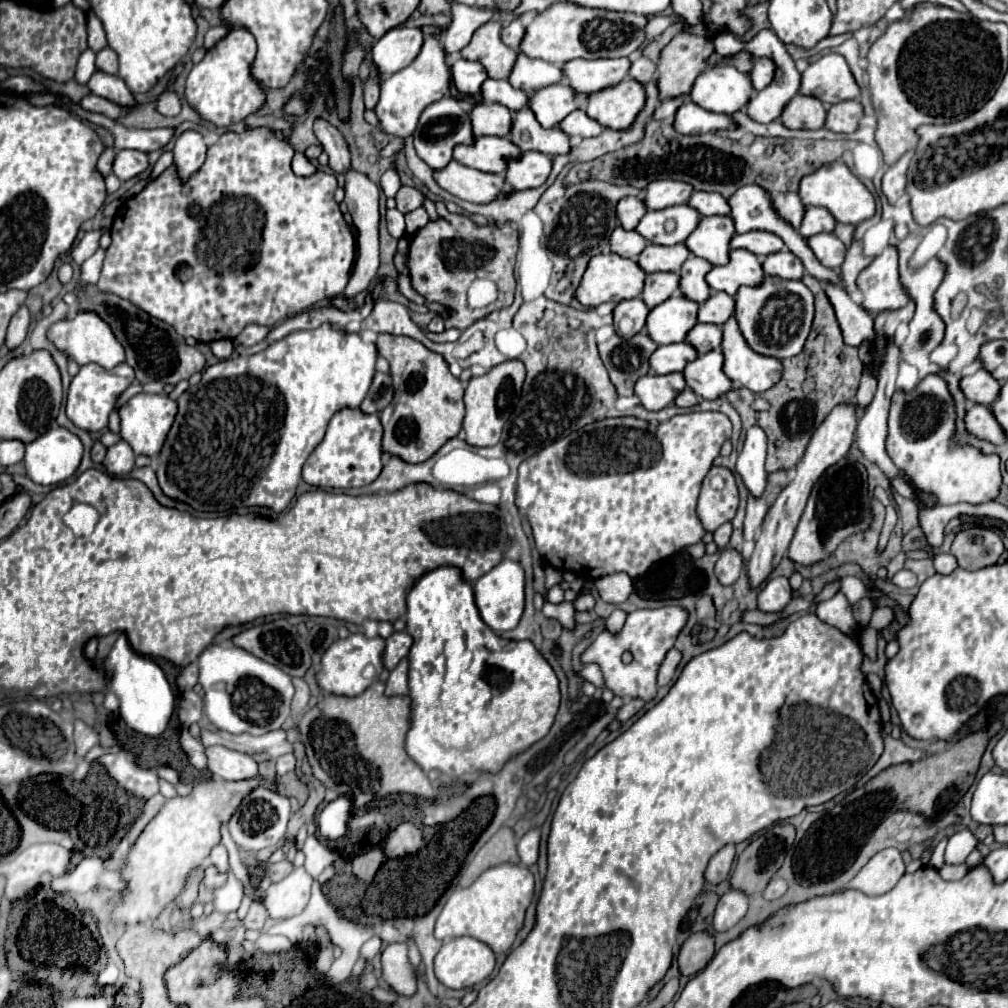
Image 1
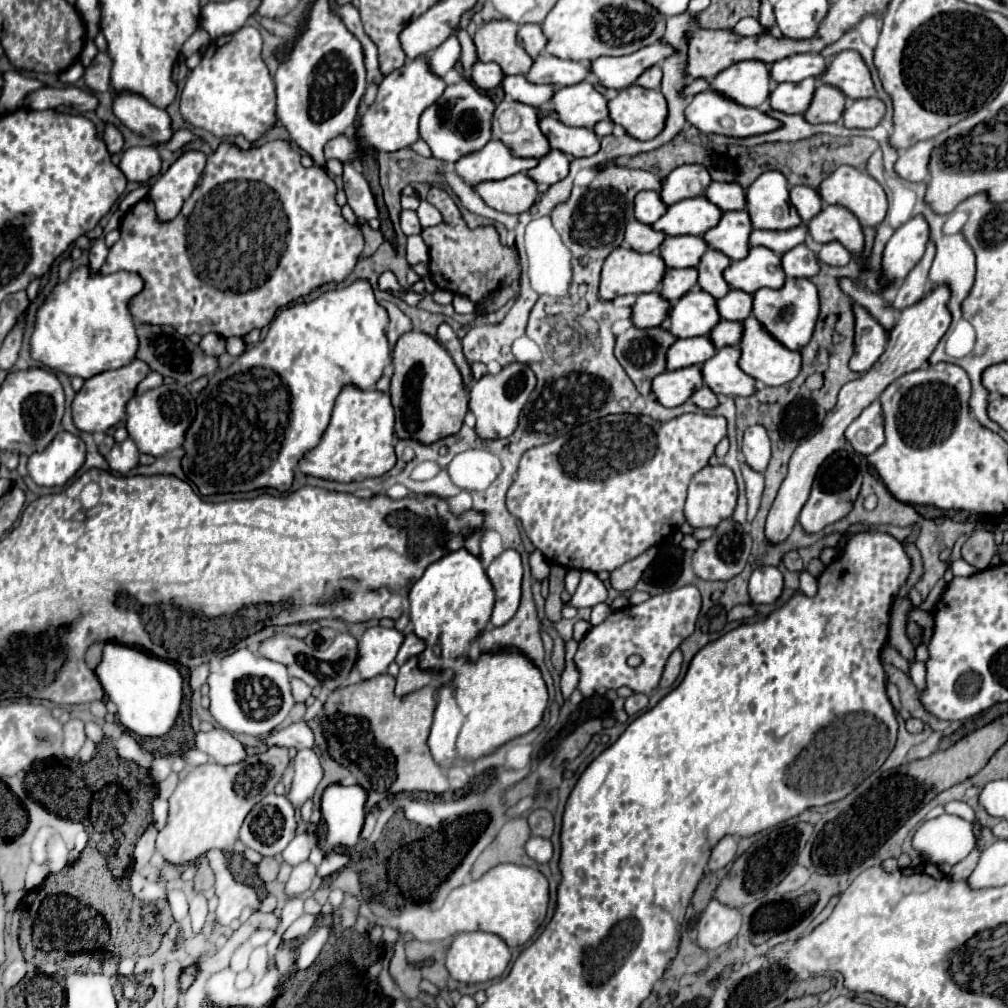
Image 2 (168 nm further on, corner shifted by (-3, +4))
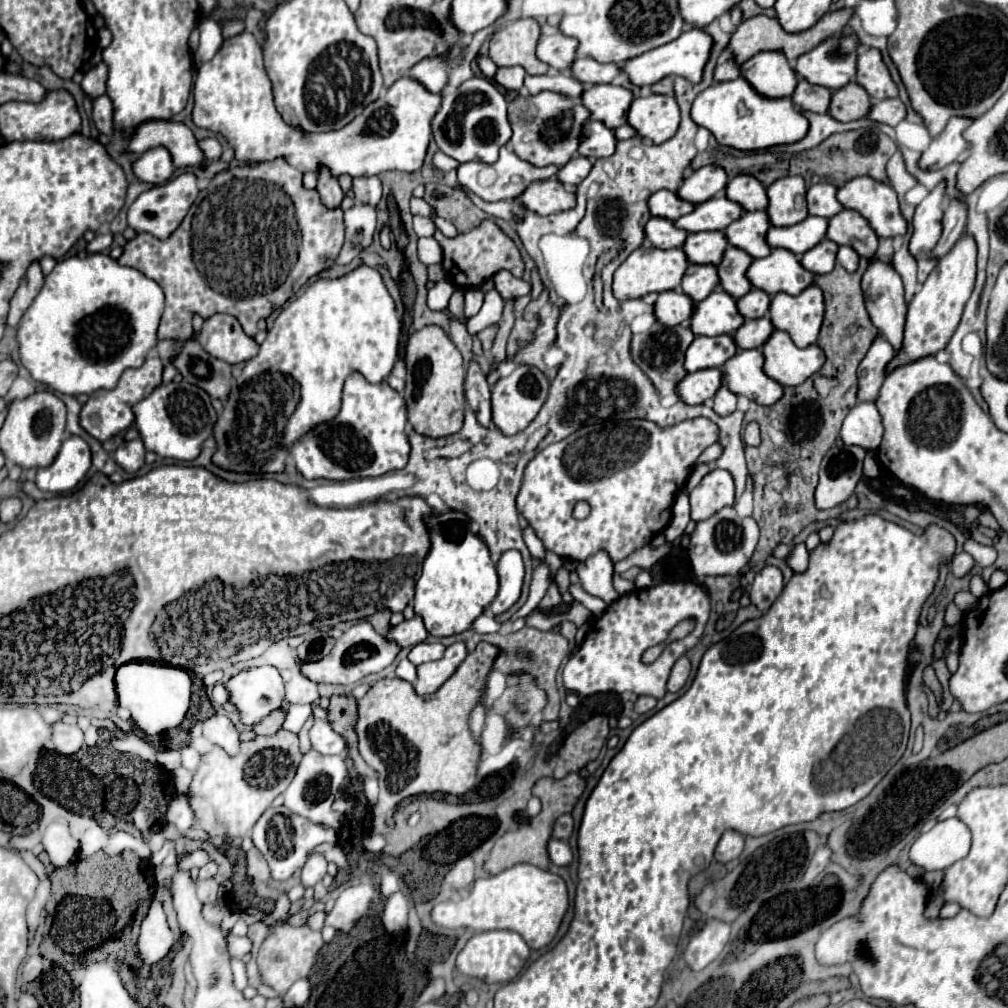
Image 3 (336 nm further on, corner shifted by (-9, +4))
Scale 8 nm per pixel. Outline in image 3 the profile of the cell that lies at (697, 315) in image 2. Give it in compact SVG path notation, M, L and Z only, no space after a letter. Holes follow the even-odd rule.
M714 289L704 301L694 303L690 329L694 335L732 335L744 317L738 313L734 299L724 289Z

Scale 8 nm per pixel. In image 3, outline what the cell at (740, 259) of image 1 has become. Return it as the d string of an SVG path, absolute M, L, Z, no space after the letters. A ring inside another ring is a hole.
M772 249L768 257L754 259L750 263L746 277L752 287L776 295L780 291L788 295L798 295L802 289L814 283L814 275L808 273L788 249Z

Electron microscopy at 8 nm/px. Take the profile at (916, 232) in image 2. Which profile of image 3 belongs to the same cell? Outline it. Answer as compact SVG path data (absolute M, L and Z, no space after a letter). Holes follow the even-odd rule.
M940 183L936 189L932 189L928 193L928 197L916 207L916 213L914 213L914 219L912 219L914 231L912 231L912 237L910 237L910 243L908 243L908 249L914 257L934 249L934 245L940 239L942 209L938 205L940 205L942 197L944 197L944 183Z

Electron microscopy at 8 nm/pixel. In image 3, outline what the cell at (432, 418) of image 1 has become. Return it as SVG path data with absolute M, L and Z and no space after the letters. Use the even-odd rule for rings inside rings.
M438 325L422 327L406 343L406 387L404 399L408 421L416 433L426 437L446 437L462 429L464 423L464 363L450 337Z

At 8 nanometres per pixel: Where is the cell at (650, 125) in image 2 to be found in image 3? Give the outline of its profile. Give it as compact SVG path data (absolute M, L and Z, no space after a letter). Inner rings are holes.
M652 93L648 97L636 97L628 109L628 123L644 139L650 139L652 143L664 143L674 137L678 129L678 103L672 95Z

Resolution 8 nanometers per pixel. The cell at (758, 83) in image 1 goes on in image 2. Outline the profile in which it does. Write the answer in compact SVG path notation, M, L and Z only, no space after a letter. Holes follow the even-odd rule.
M802 53L802 55L792 55L788 59L780 59L772 65L770 75L776 83L784 81L804 81L808 77L822 77L826 71L826 57L820 53Z

